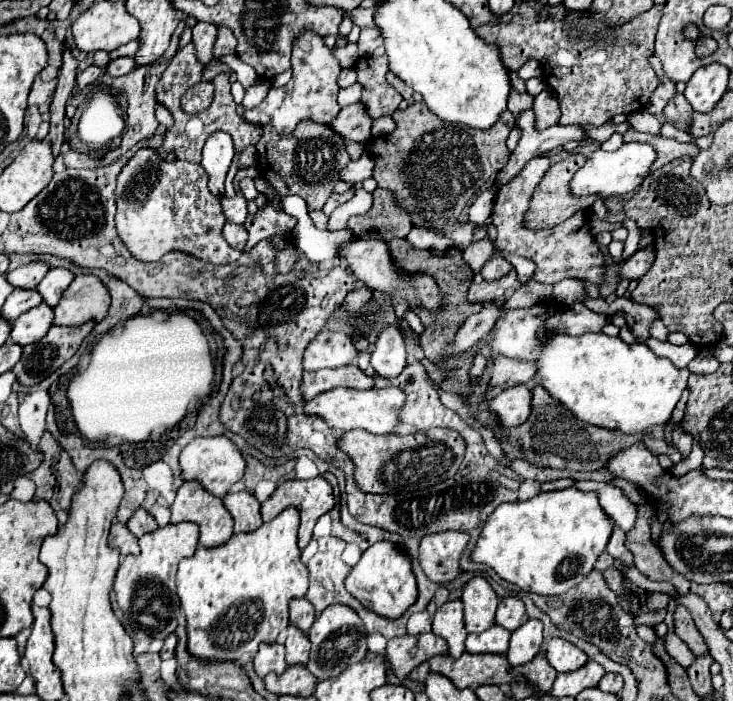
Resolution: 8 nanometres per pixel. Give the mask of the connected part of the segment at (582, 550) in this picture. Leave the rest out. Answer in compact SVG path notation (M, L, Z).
M569 487L563 491L539 493L523 503L515 501L515 503L499 505L491 513L491 517L487 517L469 559L475 563L489 565L501 579L517 585L523 591L531 591L537 595L561 595L573 589L575 585L579 585L585 579L585 575L593 569L593 563L603 553L611 537L611 531L613 531L613 521L599 507L597 495Z

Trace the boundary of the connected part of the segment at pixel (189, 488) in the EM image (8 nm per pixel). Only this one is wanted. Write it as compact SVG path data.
M195 481L179 487L170 511L170 523L191 521L199 525L199 543L207 549L227 543L233 535L233 521L221 499L211 497Z

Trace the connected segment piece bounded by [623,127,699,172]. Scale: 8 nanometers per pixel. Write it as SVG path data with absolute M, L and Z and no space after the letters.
M633 127L623 135L623 141L625 143L631 143L631 141L641 141L641 143L649 143L649 145L655 145L655 151L657 151L657 159L655 163L651 165L650 172L655 171L667 165L669 161L673 159L679 159L683 155L691 155L691 157L697 157L699 149L693 145L693 143L679 143L675 139L665 139L665 137L653 137L649 133L639 133L635 131Z

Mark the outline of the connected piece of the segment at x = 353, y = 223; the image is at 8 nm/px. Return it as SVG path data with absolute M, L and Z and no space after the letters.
M383 189L373 191L373 207L365 215L353 215L347 221L347 229L355 237L377 237L385 243L401 239L411 231L411 217L395 205L391 193Z

